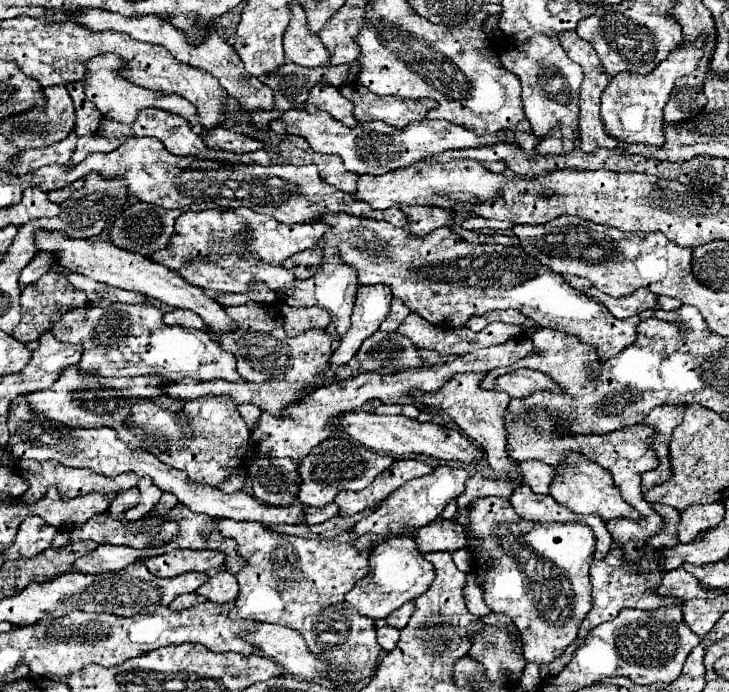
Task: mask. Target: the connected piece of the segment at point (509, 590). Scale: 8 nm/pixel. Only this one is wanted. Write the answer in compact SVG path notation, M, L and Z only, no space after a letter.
M480 498L480 502L474 502L470 506L470 530L474 536L480 538L478 544L470 542L470 552L474 558L474 566L492 560L494 570L488 572L482 590L484 590L484 602L492 612L502 612L516 624L524 654L528 662L546 664L552 662L562 650L566 650L568 644L574 642L578 626L582 624L582 618L590 610L590 580L588 580L588 568L592 564L594 554L594 534L592 528L582 522L572 524L538 524L528 522L520 518L512 504L504 498Z

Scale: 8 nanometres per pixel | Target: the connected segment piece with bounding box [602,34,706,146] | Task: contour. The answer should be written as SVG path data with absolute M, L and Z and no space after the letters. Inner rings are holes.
M706 34L694 38L694 42L680 42L666 60L662 60L656 70L650 74L638 74L638 72L618 72L610 76L610 82L606 90L602 92L602 120L606 126L606 132L612 138L624 140L624 142L634 142L634 144L652 144L652 146L662 146L664 134L662 134L662 108L668 102L668 96L672 92L674 82L680 76L690 74L700 58L702 58L702 48L706 44Z

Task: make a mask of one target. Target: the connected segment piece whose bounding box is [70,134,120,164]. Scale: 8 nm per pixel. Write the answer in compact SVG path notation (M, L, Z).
M98 134L82 136L82 138L78 138L78 146L76 146L74 156L70 158L70 164L82 162L92 152L108 152L108 150L114 150L118 146L120 146L120 142L110 142L110 140L106 140L106 138L98 136Z

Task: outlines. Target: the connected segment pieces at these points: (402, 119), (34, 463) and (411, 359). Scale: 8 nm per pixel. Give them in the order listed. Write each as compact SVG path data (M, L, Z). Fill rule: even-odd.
M360 84L341 88L341 94L354 103L354 118L358 122L382 120L394 128L406 128L406 124L426 118L426 112L436 106L434 100L410 100L398 96L376 96Z
M16 460L14 462L14 472L18 476L22 476L26 482L28 482L28 490L18 498L18 502L22 506L30 506L34 502L38 502L46 490L50 486L56 486L58 488L58 494L60 494L60 500L62 502L68 502L76 496L82 496L82 494L90 494L90 492L98 492L98 494L116 494L120 490L128 490L132 486L136 486L139 477L134 472L125 472L116 476L116 478L106 478L106 476L100 476L100 474L94 474L90 470L82 470L82 468L68 468L68 466L62 466L58 460L44 460L44 462L38 462L38 460Z
M376 330L356 352L354 360L364 372L394 374L410 368L428 368L418 348L400 332Z

